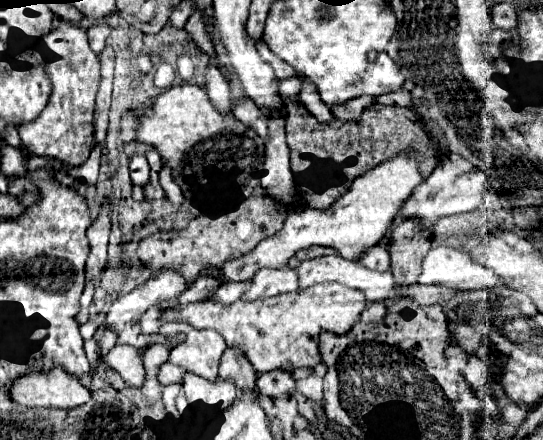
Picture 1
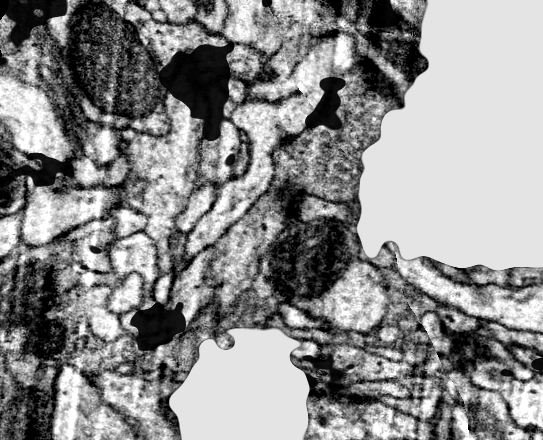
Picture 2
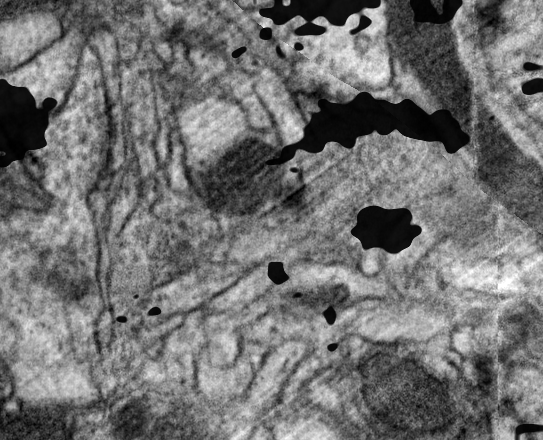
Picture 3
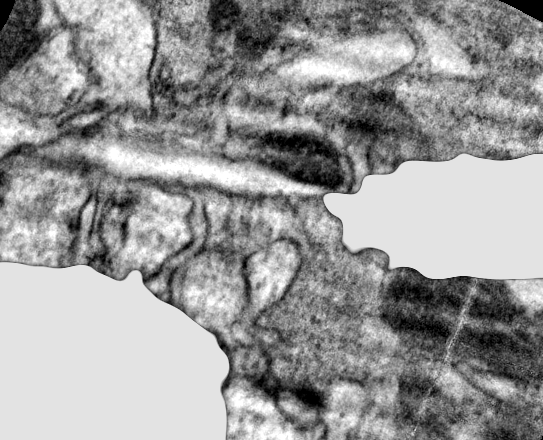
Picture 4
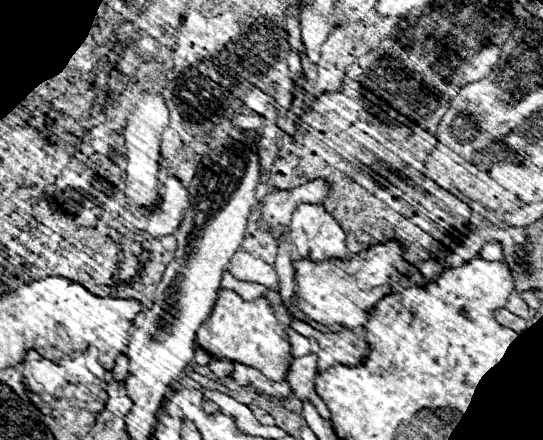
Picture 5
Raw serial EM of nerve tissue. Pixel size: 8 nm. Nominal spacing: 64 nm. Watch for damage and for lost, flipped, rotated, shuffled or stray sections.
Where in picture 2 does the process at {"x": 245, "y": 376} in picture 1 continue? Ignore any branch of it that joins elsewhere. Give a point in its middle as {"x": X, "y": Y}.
{"x": 127, "y": 221}

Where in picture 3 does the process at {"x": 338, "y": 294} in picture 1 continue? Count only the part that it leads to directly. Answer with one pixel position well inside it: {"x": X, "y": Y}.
{"x": 385, "y": 321}

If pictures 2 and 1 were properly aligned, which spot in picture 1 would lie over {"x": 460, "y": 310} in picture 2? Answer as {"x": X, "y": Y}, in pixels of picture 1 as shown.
{"x": 221, "y": 27}

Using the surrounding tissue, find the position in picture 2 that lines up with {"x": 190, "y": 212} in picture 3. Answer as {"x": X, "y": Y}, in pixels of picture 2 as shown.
{"x": 267, "y": 302}

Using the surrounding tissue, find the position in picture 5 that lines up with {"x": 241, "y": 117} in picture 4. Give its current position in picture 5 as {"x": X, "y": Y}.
{"x": 163, "y": 218}

